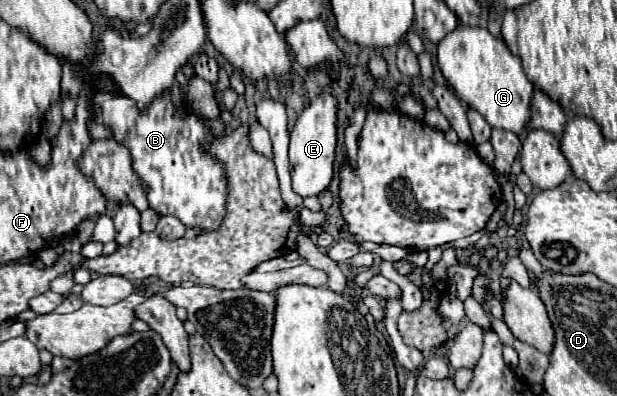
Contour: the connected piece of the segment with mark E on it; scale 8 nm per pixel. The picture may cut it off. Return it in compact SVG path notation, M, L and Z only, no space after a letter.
M323 93L313 99L301 115L297 117L291 129L291 143L289 143L289 161L291 161L291 179L293 191L301 197L319 195L323 189L329 187L333 179L333 163L335 163L335 145L337 145L337 113L339 103L331 93Z

